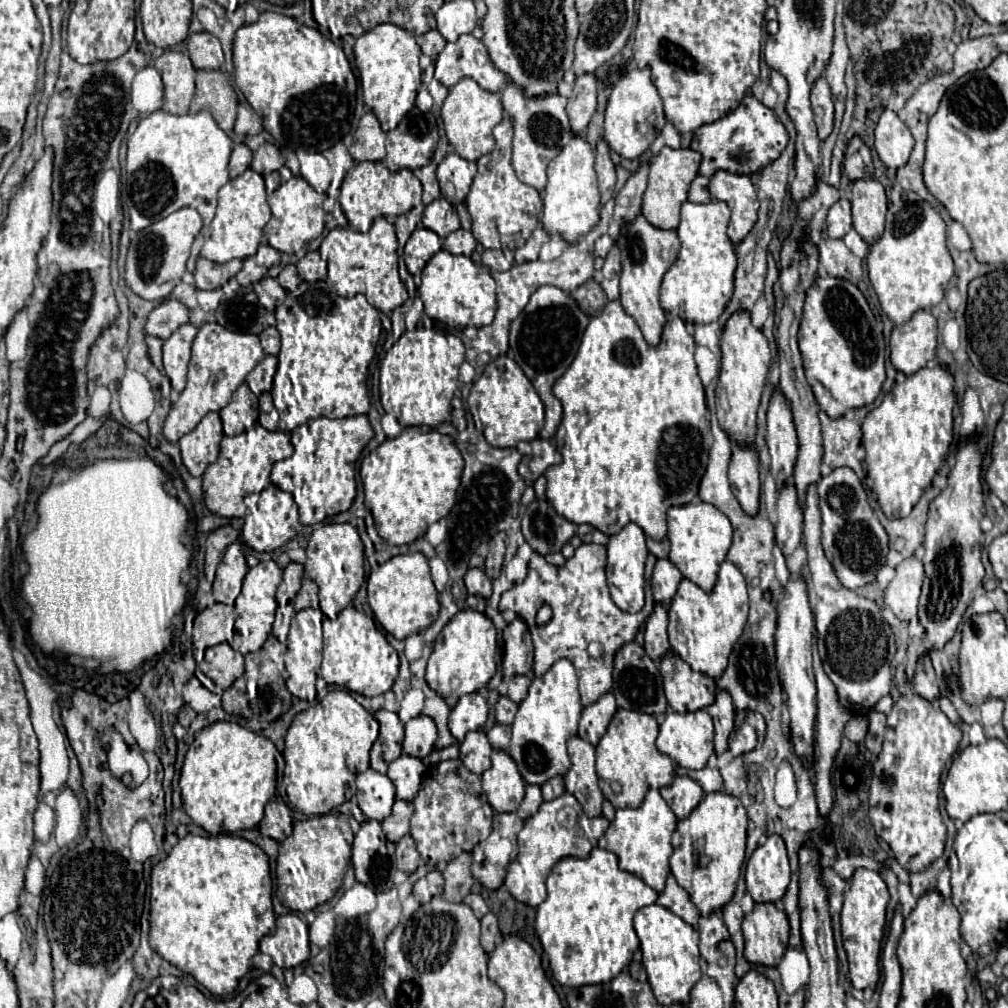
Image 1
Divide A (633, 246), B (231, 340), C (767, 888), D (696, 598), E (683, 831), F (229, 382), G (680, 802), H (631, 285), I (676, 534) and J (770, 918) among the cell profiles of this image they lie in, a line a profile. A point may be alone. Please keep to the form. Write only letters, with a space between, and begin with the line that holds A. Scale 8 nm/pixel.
A H
B F
C
D
E
G
I
J

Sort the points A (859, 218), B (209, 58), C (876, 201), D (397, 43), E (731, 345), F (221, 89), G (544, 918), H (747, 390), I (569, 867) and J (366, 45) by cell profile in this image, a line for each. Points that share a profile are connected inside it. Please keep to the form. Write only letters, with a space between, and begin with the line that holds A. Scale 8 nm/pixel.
A C
B
D J
E H
F
G I

